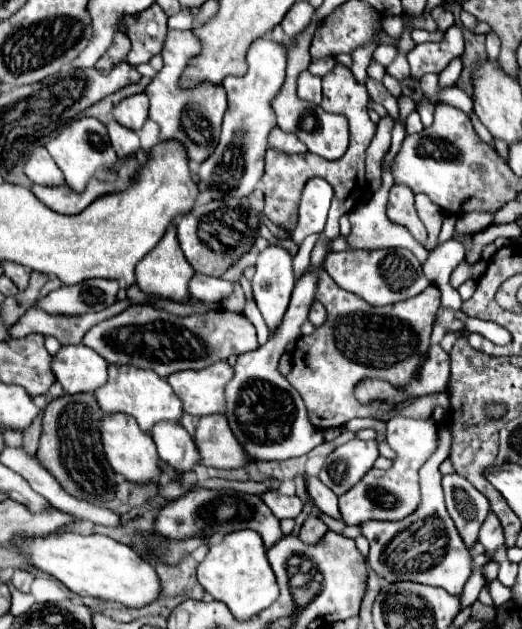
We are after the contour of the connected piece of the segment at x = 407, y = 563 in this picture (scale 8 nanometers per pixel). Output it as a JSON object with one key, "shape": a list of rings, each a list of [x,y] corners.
{"shape":[[[440,429],[438,447],[432,453],[432,457],[420,467],[420,489],[424,493],[422,503],[418,511],[414,511],[410,517],[402,521],[366,521],[360,523],[362,535],[370,543],[368,553],[368,565],[388,583],[398,581],[414,581],[434,587],[444,587],[450,595],[460,595],[464,589],[464,583],[468,581],[472,569],[472,555],[462,543],[446,507],[444,507],[444,495],[442,495],[442,473],[440,463],[450,453],[450,429]]]}

